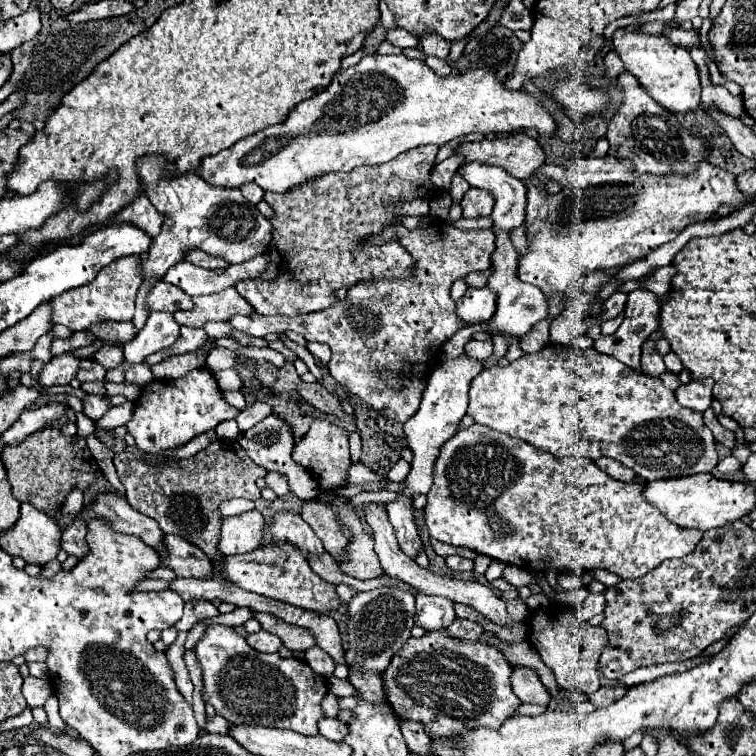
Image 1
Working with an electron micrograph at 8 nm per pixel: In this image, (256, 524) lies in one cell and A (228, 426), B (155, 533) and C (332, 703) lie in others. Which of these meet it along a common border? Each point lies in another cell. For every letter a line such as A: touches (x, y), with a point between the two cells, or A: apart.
A: apart
B: apart
C: apart

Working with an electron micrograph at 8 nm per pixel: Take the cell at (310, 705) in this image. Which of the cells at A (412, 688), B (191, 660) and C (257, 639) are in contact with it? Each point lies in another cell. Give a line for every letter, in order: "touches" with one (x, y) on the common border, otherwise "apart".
A: apart
B: touches (201, 670)
C: touches (257, 649)

